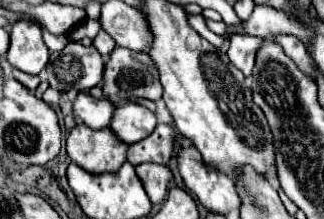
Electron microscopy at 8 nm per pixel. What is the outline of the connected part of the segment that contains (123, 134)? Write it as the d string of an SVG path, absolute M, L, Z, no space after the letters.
M128 102L114 110L110 128L122 142L134 144L152 134L156 128L156 116L146 106Z

